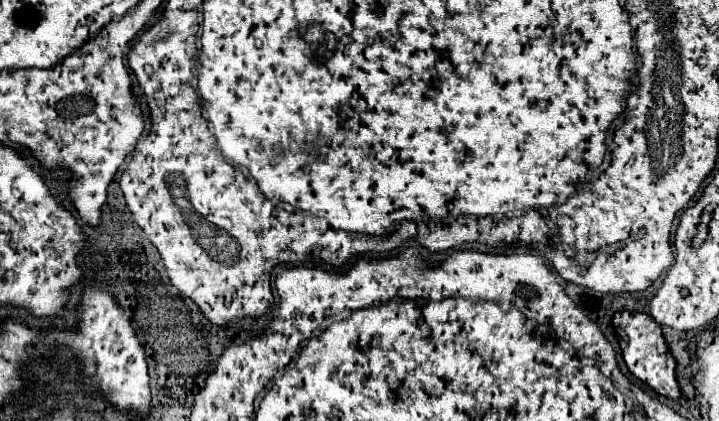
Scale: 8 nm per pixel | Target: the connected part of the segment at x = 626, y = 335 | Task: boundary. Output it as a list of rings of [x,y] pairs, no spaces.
[[[619,310],[613,316],[613,326],[623,350],[623,358],[627,368],[643,382],[647,382],[655,392],[677,400],[681,396],[677,378],[675,378],[675,358],[661,334],[661,326],[645,312],[631,312],[631,310]]]

